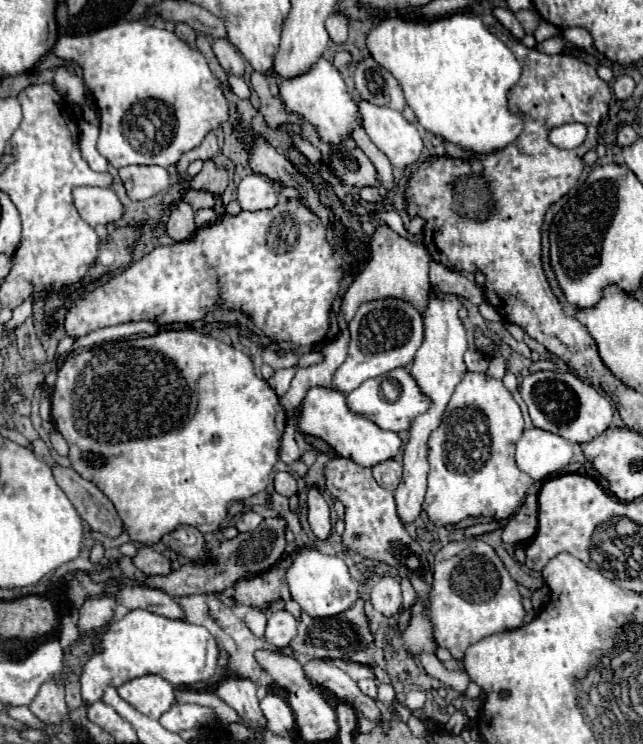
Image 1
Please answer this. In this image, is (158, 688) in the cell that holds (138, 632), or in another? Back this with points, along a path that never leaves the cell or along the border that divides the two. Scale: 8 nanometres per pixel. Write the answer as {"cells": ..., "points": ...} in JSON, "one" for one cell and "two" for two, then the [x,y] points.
{"cells":"two","points":[[117,687],[122,686],[128,680],[133,680],[146,674],[156,674],[156,676],[161,676],[170,684],[173,684],[177,689]]}

